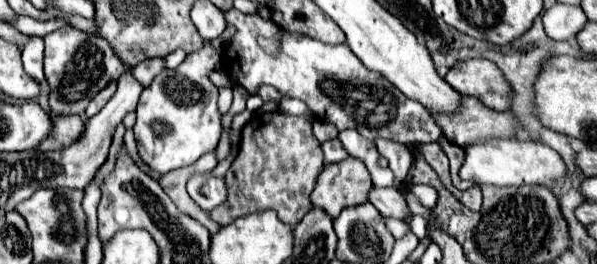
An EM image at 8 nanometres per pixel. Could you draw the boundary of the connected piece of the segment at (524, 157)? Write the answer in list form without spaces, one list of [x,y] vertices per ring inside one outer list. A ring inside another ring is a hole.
[[[491,139],[481,145],[465,147],[465,163],[459,171],[461,179],[473,181],[475,185],[499,185],[499,187],[521,187],[521,185],[545,185],[553,187],[553,183],[565,177],[567,169],[557,151],[543,143],[535,141],[519,141],[519,139]]]

